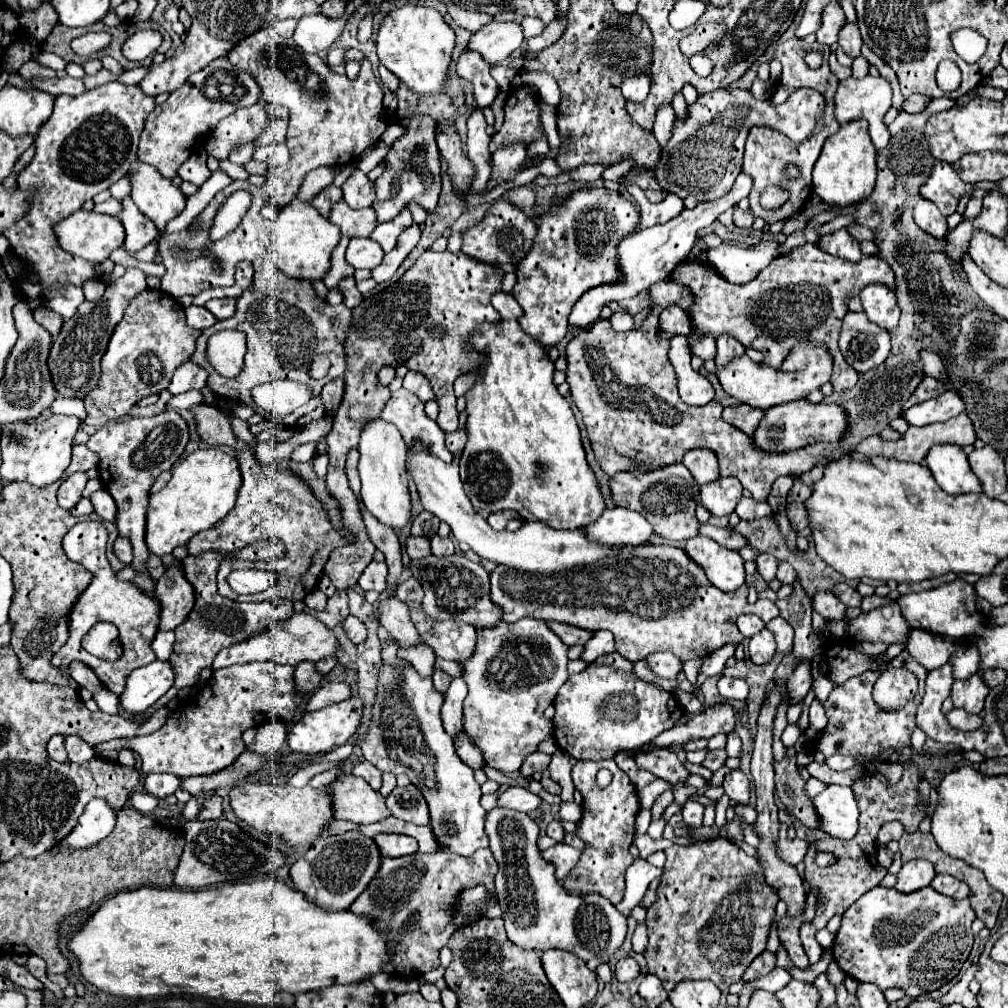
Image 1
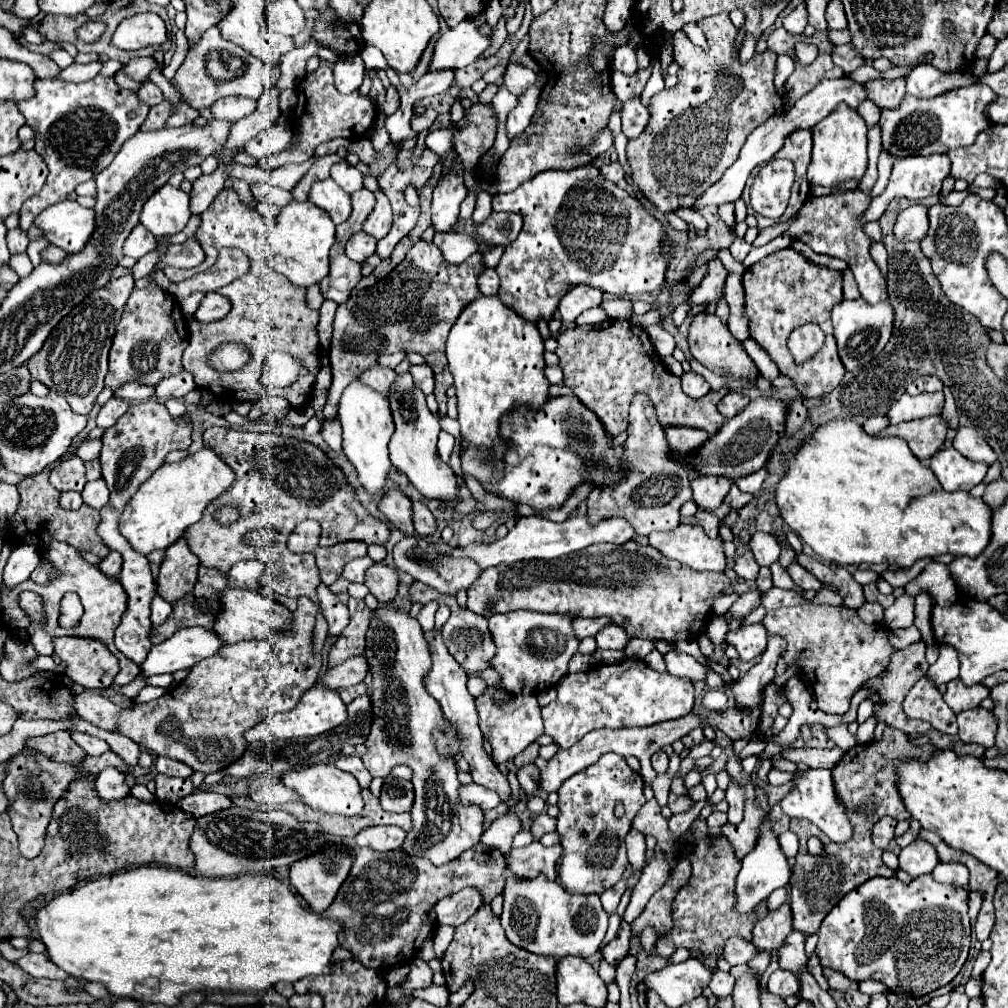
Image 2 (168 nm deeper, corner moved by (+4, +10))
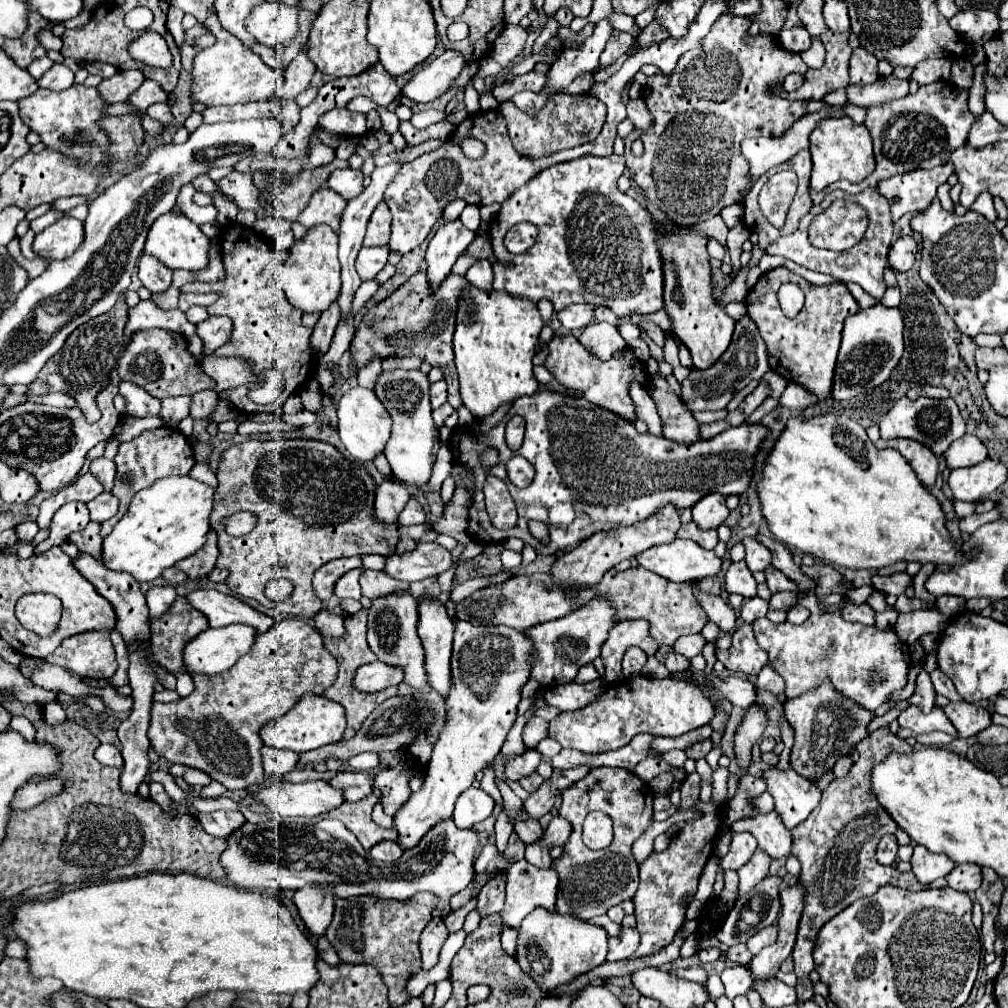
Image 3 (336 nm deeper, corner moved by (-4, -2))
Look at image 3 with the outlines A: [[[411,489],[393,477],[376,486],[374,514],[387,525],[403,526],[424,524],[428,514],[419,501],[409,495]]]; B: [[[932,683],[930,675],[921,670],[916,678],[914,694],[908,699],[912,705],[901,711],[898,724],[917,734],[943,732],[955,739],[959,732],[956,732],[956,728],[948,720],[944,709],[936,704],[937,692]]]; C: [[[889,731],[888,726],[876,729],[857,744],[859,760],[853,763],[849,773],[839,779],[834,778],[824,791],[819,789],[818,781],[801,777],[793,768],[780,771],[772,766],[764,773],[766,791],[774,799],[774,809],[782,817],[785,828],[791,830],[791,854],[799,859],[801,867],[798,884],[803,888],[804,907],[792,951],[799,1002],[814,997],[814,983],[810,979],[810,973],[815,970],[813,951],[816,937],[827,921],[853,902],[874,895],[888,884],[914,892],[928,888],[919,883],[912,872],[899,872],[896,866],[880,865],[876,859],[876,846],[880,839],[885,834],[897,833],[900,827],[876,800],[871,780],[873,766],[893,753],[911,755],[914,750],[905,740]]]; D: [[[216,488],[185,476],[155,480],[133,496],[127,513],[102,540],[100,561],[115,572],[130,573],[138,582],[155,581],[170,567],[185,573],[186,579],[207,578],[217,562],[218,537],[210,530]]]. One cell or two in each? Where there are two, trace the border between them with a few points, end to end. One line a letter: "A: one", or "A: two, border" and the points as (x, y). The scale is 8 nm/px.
A: two, border (411, 498), (398, 514), (398, 523)
B: two, border (912, 705), (916, 704), (924, 712), (929, 712), (936, 705)
C: two, border (823, 791), (817, 806), (792, 830)
D: two, border (210, 530), (201, 548), (184, 559), (179, 560), (174, 565)

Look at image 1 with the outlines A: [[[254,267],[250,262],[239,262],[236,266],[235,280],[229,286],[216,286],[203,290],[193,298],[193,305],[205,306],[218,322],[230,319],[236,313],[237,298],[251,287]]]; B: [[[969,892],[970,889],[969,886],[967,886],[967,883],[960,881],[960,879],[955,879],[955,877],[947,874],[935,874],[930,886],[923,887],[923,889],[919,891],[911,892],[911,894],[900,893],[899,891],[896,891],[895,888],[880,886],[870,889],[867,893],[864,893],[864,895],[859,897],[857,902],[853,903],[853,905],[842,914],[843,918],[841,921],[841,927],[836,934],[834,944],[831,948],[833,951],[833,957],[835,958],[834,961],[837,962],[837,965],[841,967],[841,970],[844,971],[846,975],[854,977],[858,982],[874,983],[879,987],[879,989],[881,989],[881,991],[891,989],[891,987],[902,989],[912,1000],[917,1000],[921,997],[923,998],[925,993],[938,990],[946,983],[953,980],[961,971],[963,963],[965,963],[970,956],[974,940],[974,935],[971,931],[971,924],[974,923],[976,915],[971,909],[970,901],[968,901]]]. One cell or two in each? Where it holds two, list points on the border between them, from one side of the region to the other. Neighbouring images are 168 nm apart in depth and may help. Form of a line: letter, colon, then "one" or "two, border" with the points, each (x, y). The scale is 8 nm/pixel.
A: two, border (236, 298), (211, 298), (205, 305)
B: two, border (929, 886), (955, 899), (967, 898)

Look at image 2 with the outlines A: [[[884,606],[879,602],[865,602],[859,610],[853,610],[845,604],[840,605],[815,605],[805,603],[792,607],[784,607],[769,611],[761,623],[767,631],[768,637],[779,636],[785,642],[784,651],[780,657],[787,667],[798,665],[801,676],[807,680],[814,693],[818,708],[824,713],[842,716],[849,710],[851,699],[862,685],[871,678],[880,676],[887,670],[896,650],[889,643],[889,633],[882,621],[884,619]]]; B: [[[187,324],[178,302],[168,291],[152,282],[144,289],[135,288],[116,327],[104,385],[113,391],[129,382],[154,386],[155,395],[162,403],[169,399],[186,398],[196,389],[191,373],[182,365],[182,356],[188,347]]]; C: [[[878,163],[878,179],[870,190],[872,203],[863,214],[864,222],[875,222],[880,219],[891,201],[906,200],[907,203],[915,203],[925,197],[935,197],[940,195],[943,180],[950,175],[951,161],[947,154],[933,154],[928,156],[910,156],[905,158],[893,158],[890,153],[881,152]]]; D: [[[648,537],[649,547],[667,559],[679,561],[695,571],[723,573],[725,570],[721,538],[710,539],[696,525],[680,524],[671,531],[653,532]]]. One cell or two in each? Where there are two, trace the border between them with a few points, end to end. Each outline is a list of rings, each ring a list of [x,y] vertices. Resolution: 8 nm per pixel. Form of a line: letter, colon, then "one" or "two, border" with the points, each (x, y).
A: two, border (858, 610), (858, 616), (865, 622), (879, 622), (881, 624)
B: two, border (184, 370), (164, 377), (154, 386)
C: two, border (896, 158), (892, 163), (887, 184), (881, 192), (872, 198)
D: one

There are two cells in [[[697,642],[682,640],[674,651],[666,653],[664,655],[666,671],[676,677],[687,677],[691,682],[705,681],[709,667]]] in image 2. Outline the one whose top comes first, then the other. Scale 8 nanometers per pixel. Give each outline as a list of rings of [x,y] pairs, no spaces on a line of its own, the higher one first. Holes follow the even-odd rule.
[[[682,640],[678,647],[682,652],[688,653],[689,655],[692,655],[694,659],[697,661],[703,662],[706,664],[706,658],[701,654],[701,651],[699,650],[699,645],[697,645],[697,640]]]
[[[679,647],[664,655],[668,673],[676,677],[687,677],[691,682],[705,681],[708,675],[708,666],[697,661],[688,653],[682,652]]]

